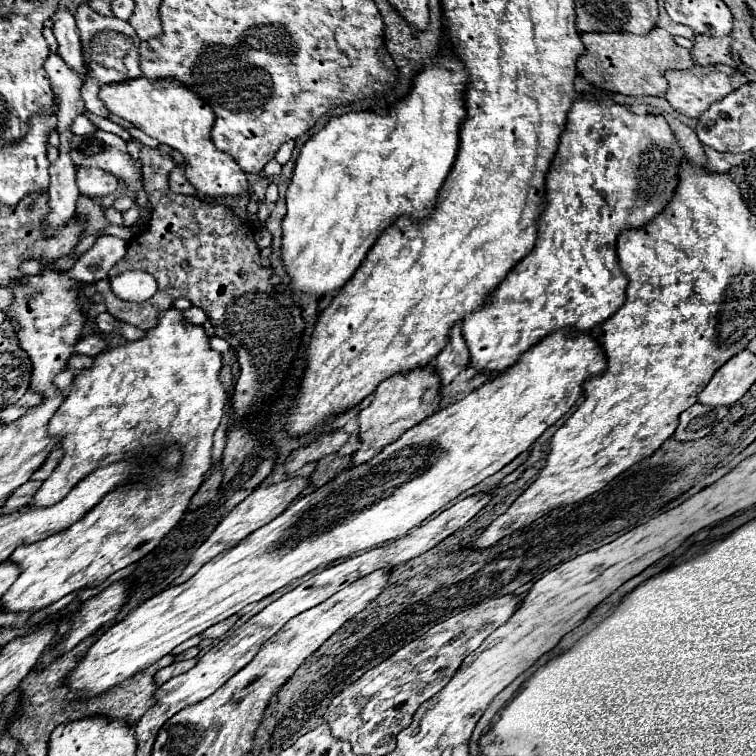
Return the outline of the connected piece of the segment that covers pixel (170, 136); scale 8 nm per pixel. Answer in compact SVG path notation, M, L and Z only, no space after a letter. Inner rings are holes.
M136 77L122 83L108 83L100 87L100 99L114 115L130 121L134 127L142 129L160 143L178 149L186 161L186 177L198 189L198 193L210 197L250 193L246 173L228 153L218 151L210 139L210 129L214 125L212 107L208 107L180 81L150 81L146 77Z

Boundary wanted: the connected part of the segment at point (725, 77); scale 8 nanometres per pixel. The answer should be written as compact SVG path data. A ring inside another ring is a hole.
M694 65L692 69L686 71L666 71L664 73L666 81L668 81L668 91L666 91L666 99L668 103L674 107L674 111L686 115L686 117L700 117L714 101L726 97L728 93L736 91L738 87L742 87L744 83L748 83L746 75L740 73L734 67L728 65Z

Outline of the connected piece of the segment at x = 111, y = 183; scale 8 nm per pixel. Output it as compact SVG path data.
M78 167L78 189L82 195L88 195L92 199L104 199L118 189L118 179L104 171L104 169L90 169L90 167Z

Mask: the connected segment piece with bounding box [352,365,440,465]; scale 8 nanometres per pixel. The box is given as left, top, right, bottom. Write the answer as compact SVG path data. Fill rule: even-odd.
M432 365L402 371L384 379L374 391L374 401L358 413L362 447L352 455L354 465L372 459L386 445L400 439L408 429L412 429L420 421L430 417L434 411L438 411L438 407L440 407L440 377Z

